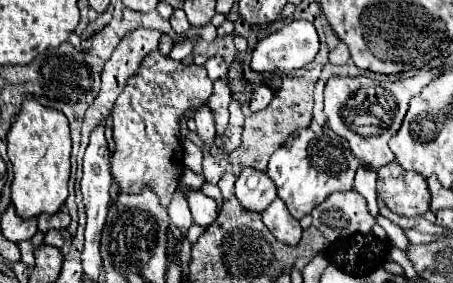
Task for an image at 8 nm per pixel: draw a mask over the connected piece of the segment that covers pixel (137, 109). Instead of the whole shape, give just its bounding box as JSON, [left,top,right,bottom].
[111,51,213,207]

